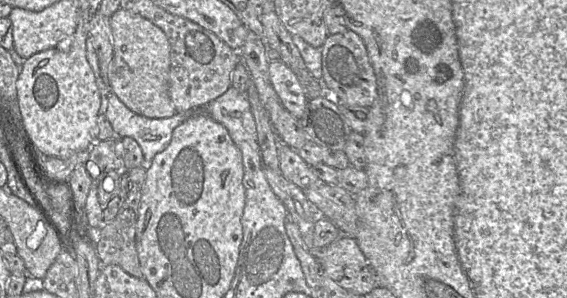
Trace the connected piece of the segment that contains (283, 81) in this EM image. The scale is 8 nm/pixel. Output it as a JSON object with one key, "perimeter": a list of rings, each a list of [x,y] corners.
{"perimeter":[[[281,60],[269,62],[271,83],[282,105],[297,119],[302,119],[309,102],[297,75]]]}

